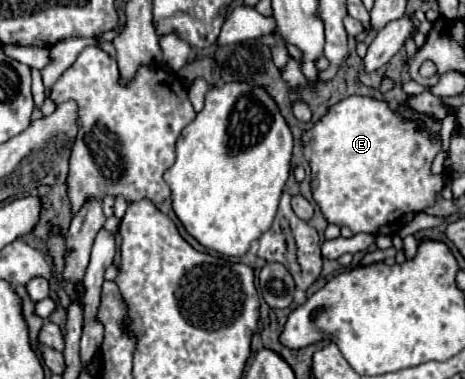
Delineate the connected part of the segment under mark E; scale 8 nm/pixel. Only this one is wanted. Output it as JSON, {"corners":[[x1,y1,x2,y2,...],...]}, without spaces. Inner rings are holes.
{"corners":[[352,95,332,105,318,123,302,133,302,145,310,149,312,197,324,219,338,227,350,227,352,233,394,235,412,221,412,215,432,207,442,189,442,175,430,173,432,159,440,153,440,141,430,141,424,131,418,131,418,123,402,121,386,103,370,97]]}

